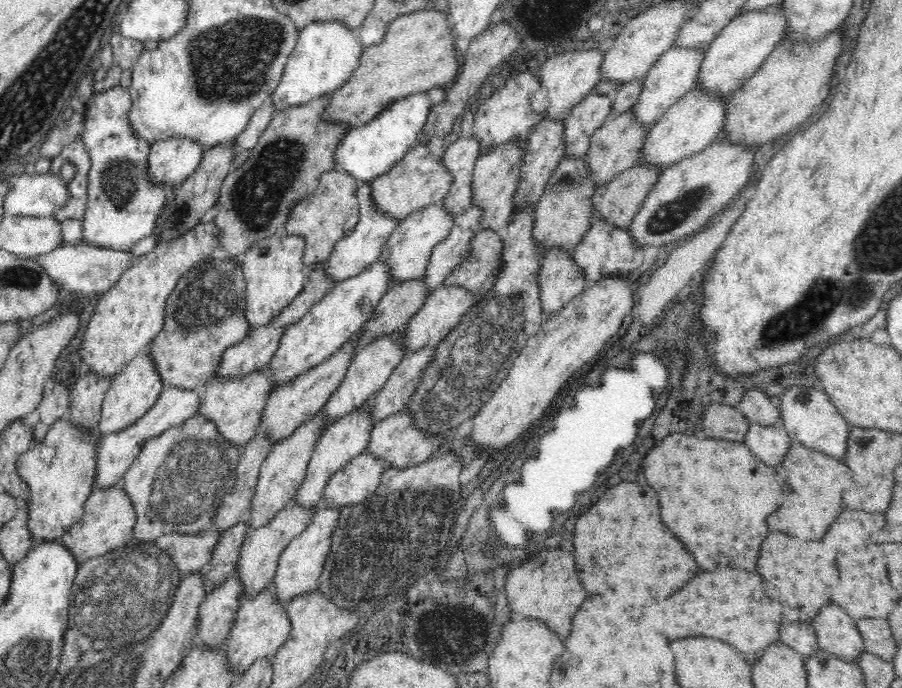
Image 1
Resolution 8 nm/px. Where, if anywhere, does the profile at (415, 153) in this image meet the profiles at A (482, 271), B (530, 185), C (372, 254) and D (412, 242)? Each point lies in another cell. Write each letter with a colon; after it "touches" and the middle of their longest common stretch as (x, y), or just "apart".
A: apart
B: apart
C: touches (376, 206)
D: touches (420, 208)

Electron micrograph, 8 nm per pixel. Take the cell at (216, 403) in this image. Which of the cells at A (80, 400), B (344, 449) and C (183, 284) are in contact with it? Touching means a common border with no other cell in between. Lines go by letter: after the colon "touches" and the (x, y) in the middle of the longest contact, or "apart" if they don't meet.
A: apart
B: apart
C: touches (206, 382)

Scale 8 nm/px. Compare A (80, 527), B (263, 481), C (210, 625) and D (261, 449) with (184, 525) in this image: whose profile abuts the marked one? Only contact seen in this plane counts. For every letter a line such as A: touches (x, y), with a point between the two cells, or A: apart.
A: touches (132, 509)
B: apart
C: apart
D: touches (232, 486)

